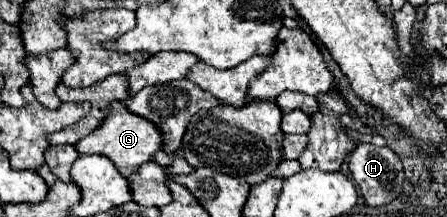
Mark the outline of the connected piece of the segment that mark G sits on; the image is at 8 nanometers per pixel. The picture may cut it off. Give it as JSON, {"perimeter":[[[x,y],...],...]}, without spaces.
{"perimeter":[[[111,102],[107,116],[103,118],[103,122],[85,138],[81,138],[75,144],[75,150],[81,156],[87,154],[101,154],[107,156],[119,170],[121,176],[129,176],[133,174],[143,162],[147,162],[155,152],[161,150],[161,134],[159,130],[155,130],[155,126],[151,126],[151,122],[145,122],[145,118],[139,118],[135,114],[131,114],[123,102]]]}

